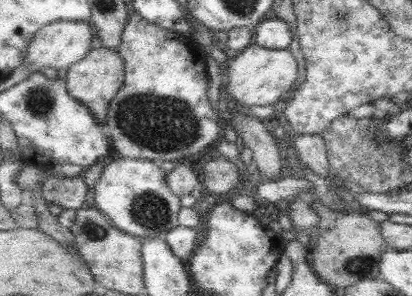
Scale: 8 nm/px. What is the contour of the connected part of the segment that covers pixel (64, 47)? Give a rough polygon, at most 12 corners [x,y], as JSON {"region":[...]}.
{"region":[[58,21],[30,41],[26,66],[69,70],[92,50],[90,22]]}

